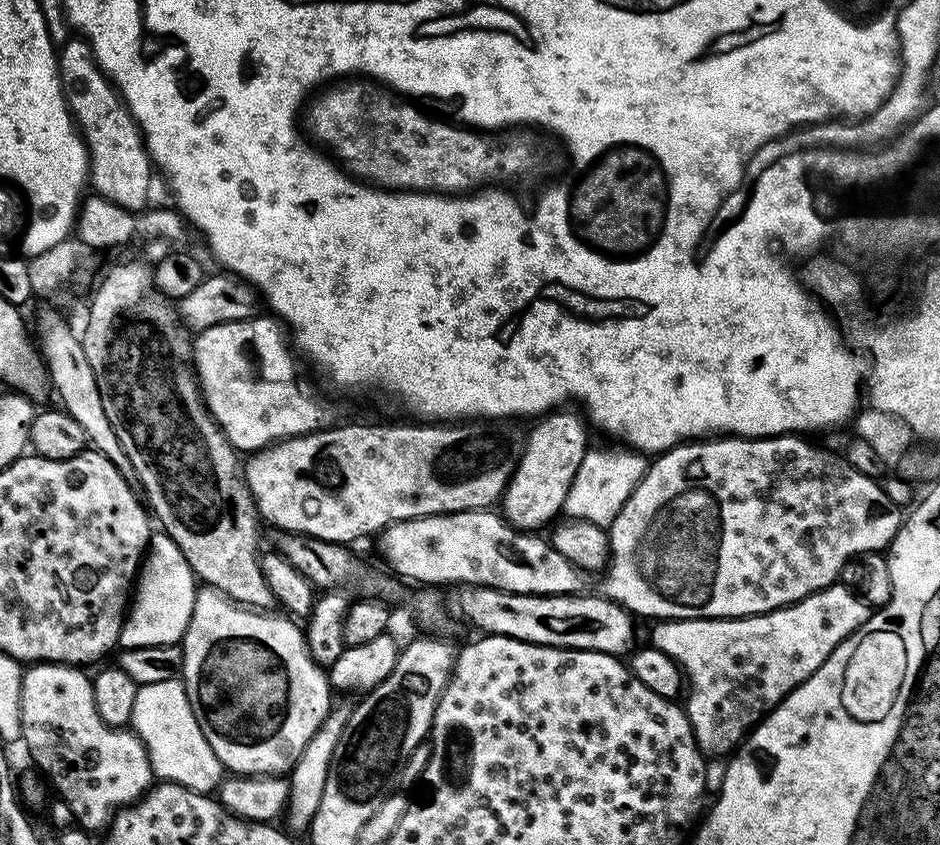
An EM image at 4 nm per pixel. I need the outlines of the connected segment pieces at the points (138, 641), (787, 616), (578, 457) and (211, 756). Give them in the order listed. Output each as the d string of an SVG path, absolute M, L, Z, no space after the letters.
M162 530L155 531L149 537L146 552L134 586L134 599L119 634L118 646L124 650L179 645L183 641L190 614L194 610L198 580L193 576L192 567L186 562L185 555L178 549L174 540Z
M837 582L784 608L757 616L727 620L662 620L653 623L650 644L675 660L686 677L686 711L701 752L708 758L727 757L767 713L781 704L799 684L809 680L822 662L830 658L832 651L860 629L869 615L870 605L851 588Z
M568 410L553 411L539 421L540 432L527 437L524 455L512 474L512 481L504 490L502 515L517 530L523 529L527 525L524 523L535 516L550 520L556 511L564 508L574 474L584 460L584 453L590 448L590 444L584 441L584 428L579 418L572 412L564 411Z
M179 679L139 685L131 727L148 751L152 775L157 781L178 783L205 794L211 793L221 783L220 759L214 750L210 750L210 742L206 742L194 718L194 710Z

